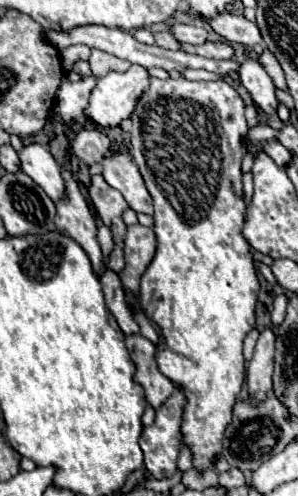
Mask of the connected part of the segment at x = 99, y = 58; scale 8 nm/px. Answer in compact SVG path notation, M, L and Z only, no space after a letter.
M92 49L88 63L90 63L94 77L98 77L98 79L104 77L106 73L110 73L110 71L128 71L130 69L130 63L126 63L124 59L118 59L114 55L98 51L98 49Z

